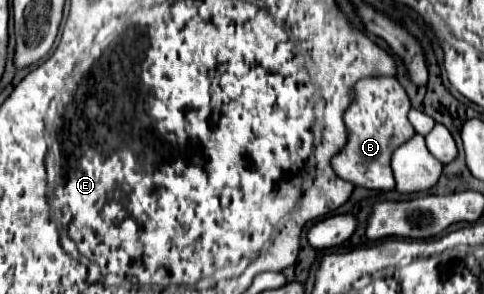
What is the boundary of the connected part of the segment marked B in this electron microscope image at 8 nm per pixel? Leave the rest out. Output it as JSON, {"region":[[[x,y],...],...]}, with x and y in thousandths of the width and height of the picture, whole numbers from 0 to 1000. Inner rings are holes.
{"region":[[[767,262],[746,269],[729,303],[729,357],[713,384],[713,425],[721,439],[721,486],[713,507],[688,534],[684,561],[692,588],[742,636],[808,650],[816,643],[816,609],[808,582],[812,514],[853,466],[857,439],[841,391],[849,378],[849,344],[837,303],[812,262]]]}

